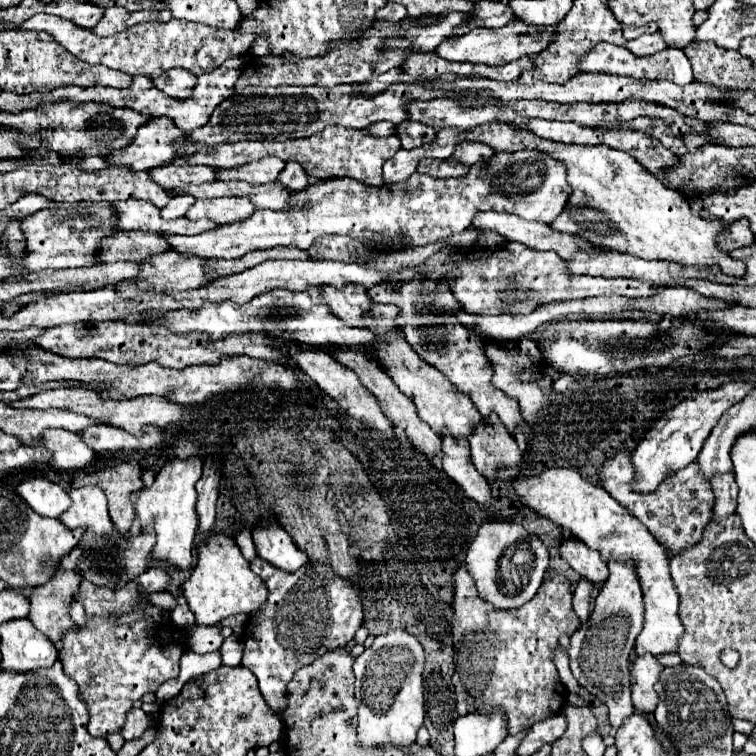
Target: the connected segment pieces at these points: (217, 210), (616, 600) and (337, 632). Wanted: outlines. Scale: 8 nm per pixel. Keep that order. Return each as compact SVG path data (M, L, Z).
M214 198L214 200L198 200L186 216L190 220L200 220L200 218L210 218L218 224L230 224L238 220L246 220L246 216L254 214L254 204L250 200L242 198Z
M610 560L610 576L600 588L594 602L594 612L586 624L582 624L570 636L570 668L580 686L594 694L610 710L610 724L614 730L620 728L626 718L634 714L630 702L630 652L634 650L636 636L644 622L644 602L638 574L634 570L634 560Z
M256 558L250 568L266 582L270 594L266 604L246 622L242 666L258 678L268 706L274 712L282 712L286 708L286 687L294 670L348 644L362 626L362 602L350 582L334 578L330 568L318 564L308 562L304 570L290 574Z

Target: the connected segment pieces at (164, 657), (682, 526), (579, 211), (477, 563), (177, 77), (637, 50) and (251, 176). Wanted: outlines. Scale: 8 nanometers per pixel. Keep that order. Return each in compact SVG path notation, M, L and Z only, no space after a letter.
M148 568L136 580L126 584L120 590L108 590L102 586L94 586L88 580L80 582L80 590L74 596L82 602L86 610L86 624L74 628L72 632L64 632L60 642L62 650L58 652L58 660L64 666L66 676L74 678L80 690L80 700L86 704L90 722L88 732L92 736L106 738L112 732L120 732L126 714L132 710L134 700L140 700L146 692L156 692L160 684L178 676L178 660L182 656L186 642L186 630L174 626L172 622L154 624L154 636L146 636L146 620L136 620L132 624L118 626L114 624L116 616L110 616L110 610L120 608L126 602L138 600L144 592L156 592L168 588L168 574L160 568Z
M618 454L618 456L610 458L600 472L602 488L614 500L618 500L622 506L626 506L630 510L630 514L634 514L656 536L656 540L660 544L664 544L664 550L670 556L676 556L686 546L696 544L702 538L702 530L712 518L714 494L712 494L710 484L706 482L706 478L698 472L696 464L690 464L684 470L668 476L658 486L656 492L644 494L644 496L630 490L628 484L630 484L632 478L634 478L634 470L632 470L632 464L630 464L630 456L626 456L626 454Z
M492 122L492 124L486 124L486 126L480 126L480 128L474 128L474 130L458 130L458 128L444 128L444 130L440 130L438 132L438 136L436 136L436 140L432 142L432 144L424 144L424 146L420 146L420 148L416 148L416 150L398 150L386 164L384 164L384 182L386 184L394 184L394 182L404 182L406 178L410 178L414 172L416 172L416 166L418 166L418 162L422 160L422 158L448 158L452 152L454 152L454 146L456 146L456 142L458 142L458 136L466 136L466 138L470 138L470 140L478 140L478 142L484 142L484 144L490 144L494 150L498 150L498 152L502 152L502 150L508 150L508 152L514 152L516 148L540 148L540 150L544 150L544 152L548 152L552 158L556 158L556 160L562 160L566 166L568 166L568 184L572 186L572 196L570 196L570 200L568 200L568 204L566 204L566 208L564 208L564 212L550 224L554 230L558 230L558 232L564 232L564 234L578 234L578 236L582 236L584 240L588 240L590 244L594 244L594 246L598 246L598 248L608 248L608 250L614 250L614 252L624 252L624 254L632 254L632 256L638 256L638 258L644 258L644 260L670 260L676 262L678 264L683 265L716 265L720 266L720 270L724 272L724 274L730 274L730 276L736 276L736 278L742 278L744 274L746 274L746 264L742 262L742 260L736 260L736 258L732 258L728 252L724 252L724 250L720 250L718 248L718 242L716 242L716 238L718 238L718 232L722 230L722 226L726 226L726 224L722 224L720 220L704 220L704 218L700 218L700 216L696 216L696 214L692 214L690 212L690 208L688 208L688 202L686 202L686 198L682 196L682 194L678 194L676 190L670 190L670 188L666 188L666 186L662 186L662 182L658 180L658 178L654 178L638 160L634 160L630 154L626 154L626 152L618 152L618 150L612 150L612 148L608 148L608 146L582 146L582 144L558 144L558 142L550 142L550 140L542 140L542 138L538 138L538 136L534 136L530 130L526 130L526 128L516 128L516 126L508 126L508 124L504 124L504 122Z
M486 522L480 526L466 554L466 570L476 582L478 596L496 610L520 608L534 598L548 570L548 550L524 526L514 522Z
M172 68L170 72L164 72L162 76L152 78L152 82L166 96L186 100L192 96L192 90L196 86L196 76L192 72L186 72L186 68Z
M656 32L656 34L644 34L644 36L636 38L636 40L630 40L626 48L636 56L650 56L650 54L666 50L668 44L664 44L662 34Z
M266 158L266 160L244 164L240 168L218 170L218 180L224 180L224 182L226 180L244 180L248 184L268 184L268 182L276 182L284 164L286 164L284 160Z

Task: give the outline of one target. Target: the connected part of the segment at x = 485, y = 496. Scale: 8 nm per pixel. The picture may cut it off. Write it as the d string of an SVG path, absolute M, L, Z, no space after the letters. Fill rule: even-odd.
M450 436L442 440L442 470L464 490L464 494L486 510L494 510L496 500L492 498L490 486L484 476L478 474L470 460L468 442L456 442Z

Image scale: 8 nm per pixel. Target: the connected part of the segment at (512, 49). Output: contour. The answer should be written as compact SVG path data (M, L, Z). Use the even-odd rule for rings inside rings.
M514 20L512 24L504 26L504 28L474 28L464 36L456 36L456 38L448 38L442 40L442 44L436 48L436 54L442 56L444 60L450 62L472 62L472 64L490 64L490 66L500 66L512 60L518 60L524 54L538 54L542 52L550 42L552 36L556 32L554 26L546 26L542 28L542 38L540 40L532 40L530 36L526 36L526 24L522 20Z

